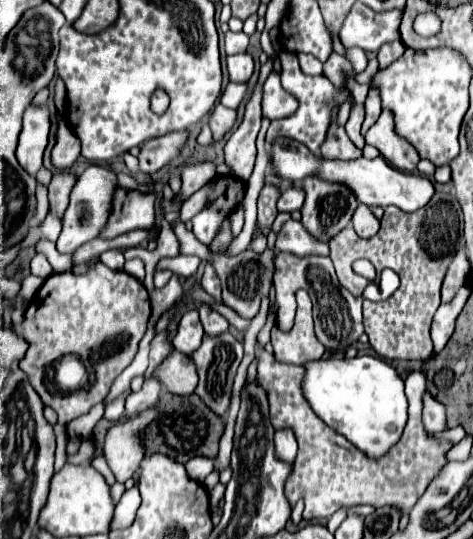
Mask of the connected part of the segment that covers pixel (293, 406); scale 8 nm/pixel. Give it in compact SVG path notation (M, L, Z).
M256 349L256 359L260 365L256 383L266 391L270 403L270 421L274 429L288 427L294 431L294 437L298 441L298 453L292 463L292 473L286 481L286 499L290 507L294 507L298 497L304 497L306 509L302 517L306 521L320 517L328 519L338 509L354 505L394 505L408 513L412 505L420 499L420 493L428 489L432 477L436 477L436 473L440 473L440 469L446 465L446 453L454 447L454 443L430 437L430 433L422 425L422 395L426 391L422 371L414 371L406 379L408 423L400 441L384 457L370 459L346 437L326 427L312 413L312 409L308 409L308 403L300 393L300 381L304 375L304 369L300 365L280 363L264 349Z

